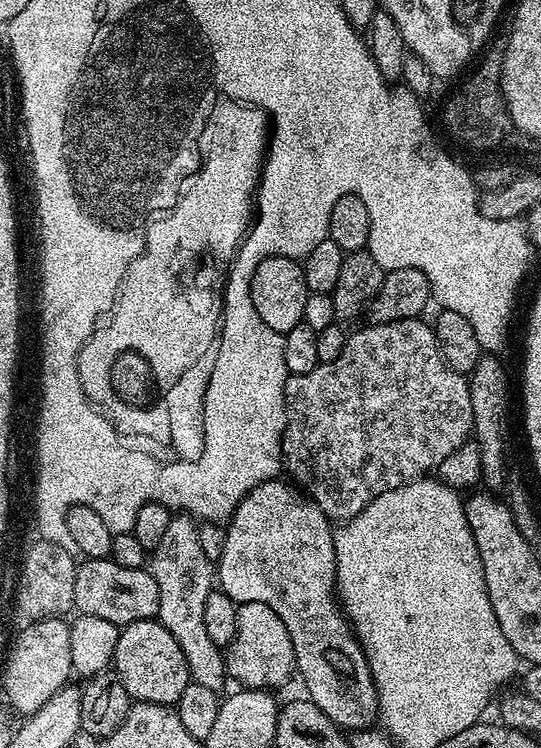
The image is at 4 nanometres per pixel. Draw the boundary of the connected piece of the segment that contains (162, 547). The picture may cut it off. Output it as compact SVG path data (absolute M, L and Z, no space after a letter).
M187 514L173 515L166 534L158 536L156 542L156 549L153 552L151 549L150 552L150 571L154 582L158 582L158 621L181 646L183 657L189 666L191 683L223 689L224 680L226 681L226 656L221 648L210 642L205 625L206 598L214 590L214 562L206 558L202 550L197 521Z

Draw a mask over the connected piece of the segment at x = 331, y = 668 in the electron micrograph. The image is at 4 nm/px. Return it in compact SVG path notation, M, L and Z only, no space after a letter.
M277 478L254 486L254 490L250 490L246 494L246 498L242 498L242 502L236 507L234 514L227 521L225 545L222 546L222 554L218 561L219 591L225 592L228 597L236 601L237 605L246 602L262 602L266 606L270 606L270 610L274 610L274 614L278 614L278 618L282 618L282 622L290 634L290 642L294 646L294 658L296 659L295 671L298 673L298 680L300 676L305 690L308 691L305 692L307 699L312 700L314 706L318 706L318 710L322 710L322 714L326 714L326 718L333 720L336 727L341 730L349 730L348 728L352 728L351 730L371 729L377 723L380 703L376 697L376 683L372 677L366 654L360 645L360 639L352 631L352 625L348 617L344 615L344 609L341 608L334 591L336 586L336 555L333 546L333 521L329 520L328 515L316 505L316 501L305 495L299 487L293 486L291 483L288 483L289 485L283 484L282 481L283 479Z

